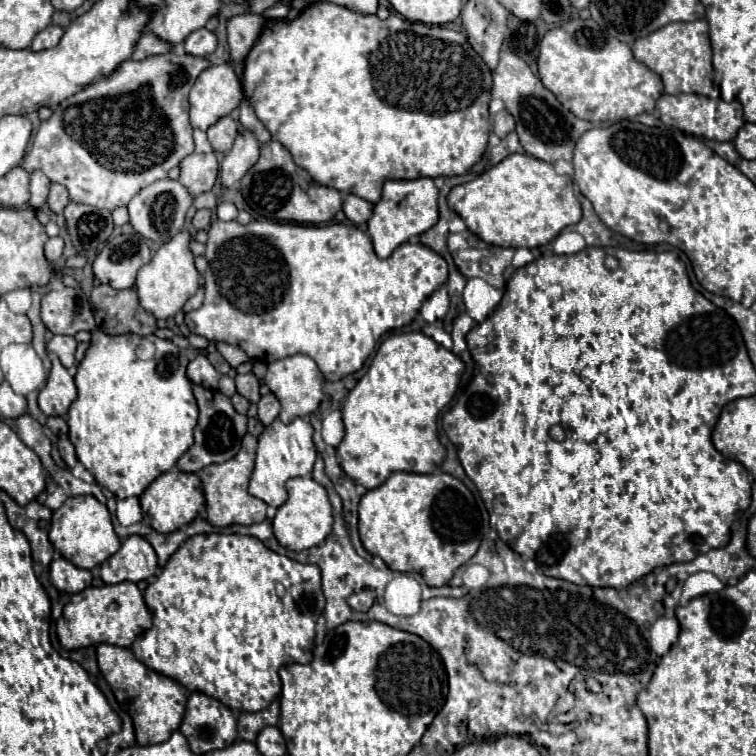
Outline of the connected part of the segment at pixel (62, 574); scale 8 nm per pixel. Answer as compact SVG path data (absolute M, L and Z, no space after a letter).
M63 557L53 559L53 563L49 565L49 575L51 575L53 587L57 587L59 591L65 591L65 593L83 591L83 589L91 587L91 579L93 579L89 571L75 567L73 563L69 563Z

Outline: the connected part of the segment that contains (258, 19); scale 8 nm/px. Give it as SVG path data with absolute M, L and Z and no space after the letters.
M247 13L245 17L231 17L229 27L229 47L231 47L231 61L241 63L249 53L249 47L257 41L265 19L255 13Z

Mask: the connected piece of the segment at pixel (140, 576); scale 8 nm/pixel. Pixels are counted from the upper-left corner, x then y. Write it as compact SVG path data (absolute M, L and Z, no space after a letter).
M131 535L123 541L121 549L101 563L103 583L121 583L121 581L143 581L157 573L157 555L149 541L139 535Z

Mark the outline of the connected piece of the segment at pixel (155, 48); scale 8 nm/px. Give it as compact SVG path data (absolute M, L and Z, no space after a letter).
M145 33L145 35L141 37L141 41L137 43L135 53L133 53L131 59L137 61L137 59L145 59L145 57L159 55L159 53L169 53L169 51L173 51L173 45L171 45L171 43L159 39L159 37L153 35L153 33Z

